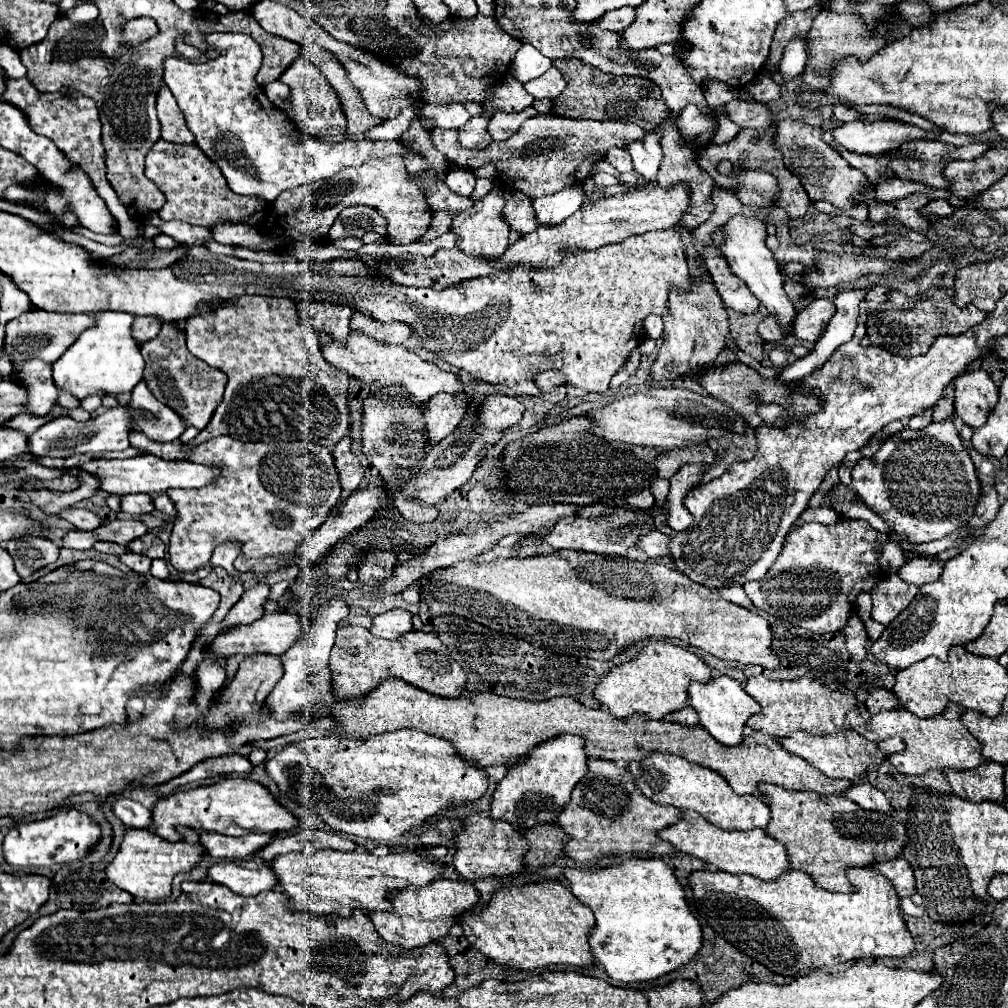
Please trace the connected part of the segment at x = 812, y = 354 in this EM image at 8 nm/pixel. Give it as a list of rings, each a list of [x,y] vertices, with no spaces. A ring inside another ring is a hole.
[[[866,290],[840,292],[834,300],[836,314],[828,322],[824,336],[812,346],[812,350],[804,358],[798,358],[796,362],[780,368],[776,378],[784,384],[792,384],[794,380],[804,380],[804,376],[810,376],[816,368],[826,364],[836,348],[850,342],[854,336],[854,330],[856,330],[858,304],[864,298],[864,294],[866,294]]]

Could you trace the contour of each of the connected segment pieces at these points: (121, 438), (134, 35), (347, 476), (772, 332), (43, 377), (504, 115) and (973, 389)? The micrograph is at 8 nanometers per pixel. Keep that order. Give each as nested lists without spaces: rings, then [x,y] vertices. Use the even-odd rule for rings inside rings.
[[[118,402],[116,406],[104,410],[98,416],[92,416],[88,422],[76,422],[68,416],[56,418],[48,424],[44,424],[40,430],[32,434],[28,440],[30,454],[34,456],[52,456],[52,458],[68,458],[74,454],[100,454],[108,450],[126,450],[130,446],[128,436],[136,430],[136,418],[132,412],[128,412],[128,402]]]
[[[136,18],[124,26],[124,42],[126,44],[140,44],[142,40],[152,38],[156,32],[158,32],[158,28],[152,18]]]
[[[344,436],[332,450],[334,464],[336,464],[336,470],[340,476],[342,500],[344,500],[344,496],[350,496],[352,492],[356,492],[356,488],[360,486],[362,476],[364,476],[364,468],[360,466],[358,458],[350,452],[350,446],[352,446],[352,438]]]
[[[770,314],[764,322],[760,322],[758,334],[764,342],[780,342],[784,338],[784,328],[780,328],[780,324],[776,324],[776,316]]]
[[[28,360],[22,366],[12,366],[12,376],[16,376],[18,380],[22,380],[28,386],[30,396],[28,396],[28,408],[24,412],[32,412],[36,416],[46,416],[58,398],[56,388],[54,388],[54,380],[52,380],[52,366],[42,360]]]
[[[533,106],[522,112],[496,112],[496,116],[492,116],[492,120],[488,122],[488,132],[490,132],[492,140],[508,140],[516,134],[516,130],[522,126],[522,122],[526,118],[537,113]]]
[[[972,370],[954,382],[954,414],[968,426],[978,428],[998,402],[998,386],[984,370]]]

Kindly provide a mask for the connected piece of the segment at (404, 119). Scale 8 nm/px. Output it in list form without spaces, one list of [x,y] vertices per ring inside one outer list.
[[[408,106],[408,108],[402,110],[402,116],[396,116],[394,120],[386,120],[380,126],[370,128],[366,132],[366,138],[372,138],[372,140],[396,140],[396,138],[402,136],[402,132],[406,132],[406,128],[410,124],[410,118],[414,114],[418,114],[418,110],[414,110],[414,106]]]

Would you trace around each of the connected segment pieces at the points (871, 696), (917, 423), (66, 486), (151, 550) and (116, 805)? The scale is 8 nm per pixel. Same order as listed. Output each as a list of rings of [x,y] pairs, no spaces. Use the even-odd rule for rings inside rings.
[[[866,686],[866,708],[870,710],[870,714],[892,710],[892,708],[898,708],[898,706],[900,704],[890,690],[878,688],[878,686]]]
[[[926,408],[924,412],[920,412],[920,414],[912,416],[912,418],[910,418],[910,422],[908,422],[908,426],[910,426],[912,430],[920,430],[920,428],[928,426],[930,422],[932,422],[932,410],[930,410],[930,408]]]
[[[62,474],[62,476],[56,478],[56,480],[44,482],[44,486],[52,488],[52,490],[74,490],[74,488],[80,486],[80,480],[78,480],[76,476],[72,476],[72,474]]]
[[[146,532],[144,536],[140,536],[140,540],[132,540],[132,544],[128,544],[128,548],[132,552],[140,552],[150,558],[164,558],[164,554],[166,554],[164,542],[154,532]]]
[[[120,794],[120,796],[112,796],[112,812],[114,816],[118,816],[124,826],[128,828],[150,828],[150,810],[146,806],[142,806],[140,802]]]

